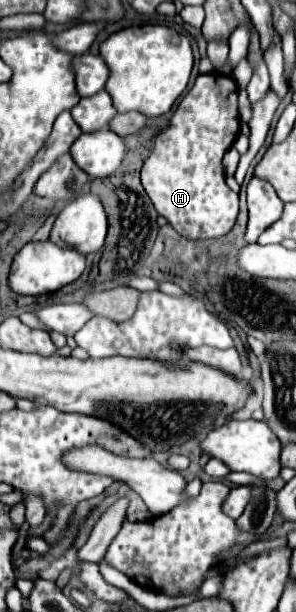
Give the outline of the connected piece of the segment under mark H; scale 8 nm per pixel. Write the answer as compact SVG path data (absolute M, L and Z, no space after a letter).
M216 72L200 74L194 82L194 88L178 104L166 130L158 132L158 136L154 138L152 152L144 160L142 186L144 186L146 194L150 196L158 214L164 216L172 224L172 228L176 232L180 232L184 238L190 238L190 240L220 238L220 236L228 234L236 222L238 194L226 186L224 172L222 172L222 156L232 146L232 142L236 140L236 136L240 132L236 92L238 92L238 84L232 76L216 74Z

